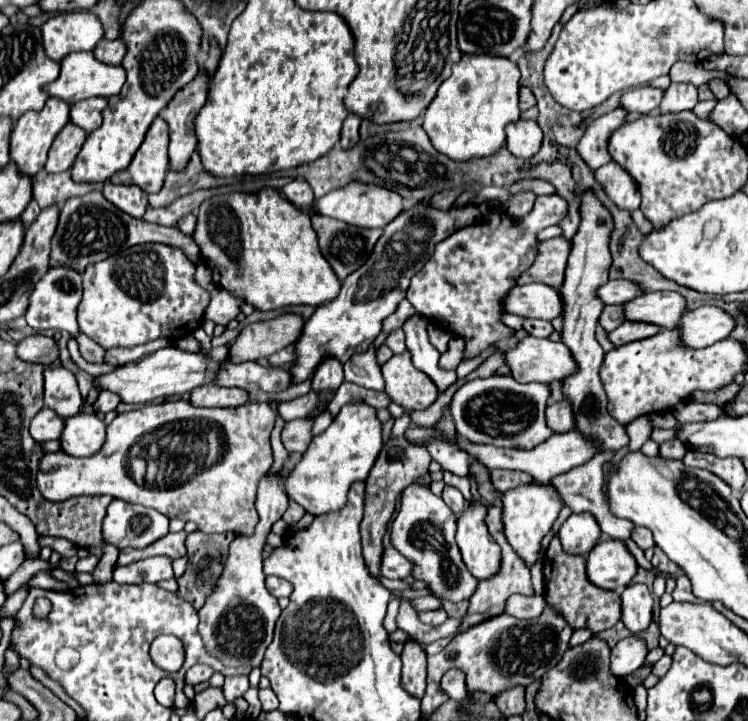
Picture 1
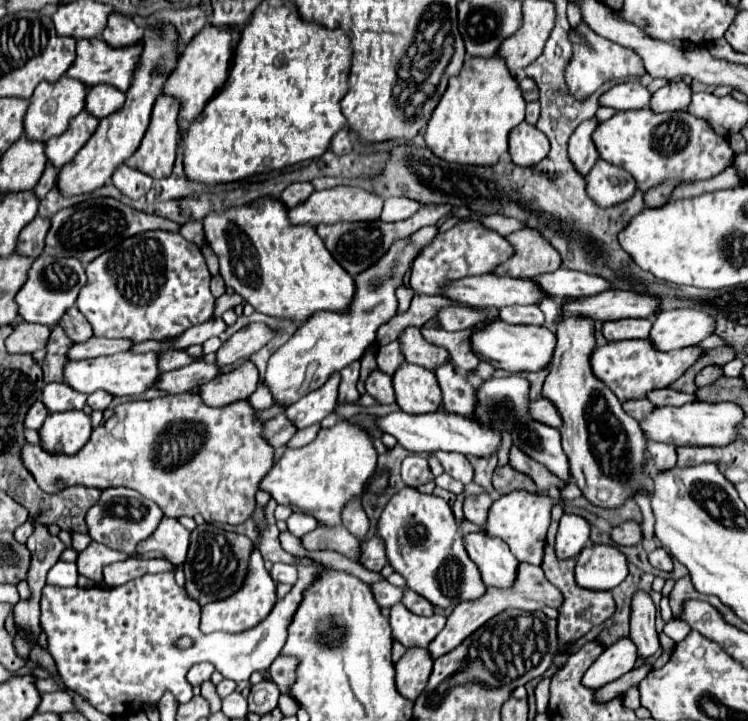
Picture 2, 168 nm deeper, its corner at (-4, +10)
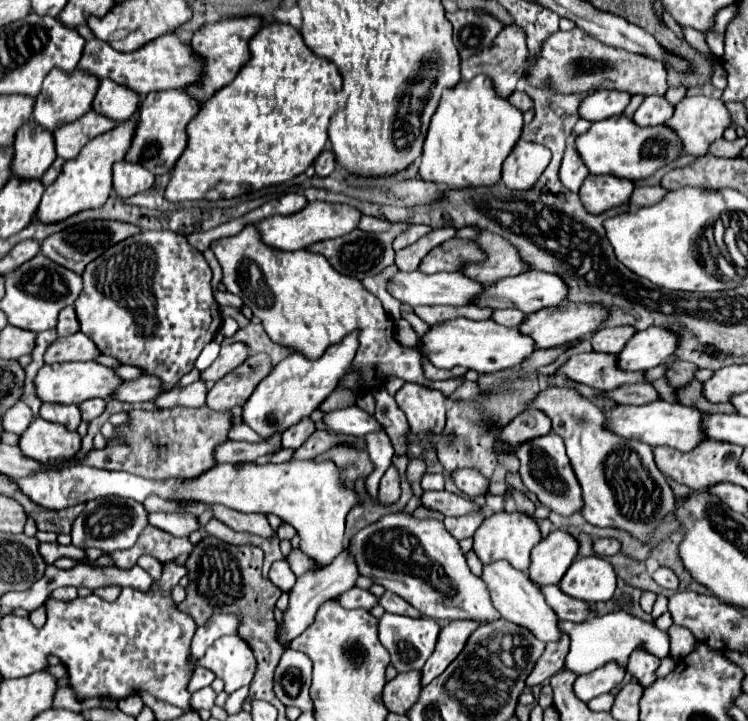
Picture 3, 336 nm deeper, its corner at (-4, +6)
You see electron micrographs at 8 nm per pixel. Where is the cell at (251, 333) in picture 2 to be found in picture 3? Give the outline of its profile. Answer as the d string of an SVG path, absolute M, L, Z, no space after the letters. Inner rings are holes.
M241 342L221 346L221 354L205 372L201 372L201 380L203 382L217 382L219 378L223 378L231 370L235 370L247 358L247 354L249 354L249 348Z

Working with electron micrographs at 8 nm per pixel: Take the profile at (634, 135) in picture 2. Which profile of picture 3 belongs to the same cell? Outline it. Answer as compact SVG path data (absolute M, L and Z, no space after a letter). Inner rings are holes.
M625 116L593 122L585 134L575 138L575 148L589 168L589 174L611 174L633 182L655 174L659 168L681 156L681 142L671 128L663 124L653 128L641 128Z

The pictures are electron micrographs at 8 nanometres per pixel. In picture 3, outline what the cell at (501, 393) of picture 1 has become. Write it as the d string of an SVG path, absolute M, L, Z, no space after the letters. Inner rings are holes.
M541 436L541 438L529 440L517 450L517 458L521 464L519 476L525 484L525 488L531 490L543 506L547 506L551 512L555 512L559 516L571 516L581 510L581 504L583 504L581 486L575 478L571 462L565 454L561 436Z

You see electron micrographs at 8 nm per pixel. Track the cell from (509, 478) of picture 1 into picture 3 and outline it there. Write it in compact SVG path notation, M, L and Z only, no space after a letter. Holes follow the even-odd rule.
M513 490L513 492L507 496L505 510L507 510L507 512L521 512L521 514L533 516L533 512L535 512L535 504L533 504L523 492Z

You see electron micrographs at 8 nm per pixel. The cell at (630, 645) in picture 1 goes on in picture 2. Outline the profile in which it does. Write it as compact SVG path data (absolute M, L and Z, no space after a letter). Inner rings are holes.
M625 636L625 638L617 640L615 644L607 646L607 650L585 672L583 684L589 688L601 688L601 686L617 680L625 672L633 670L637 658L639 658L637 646L633 644L633 640L629 640L629 636Z

